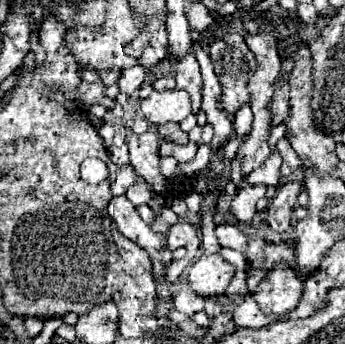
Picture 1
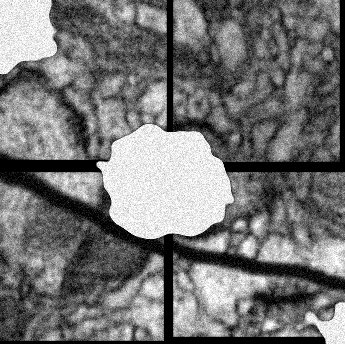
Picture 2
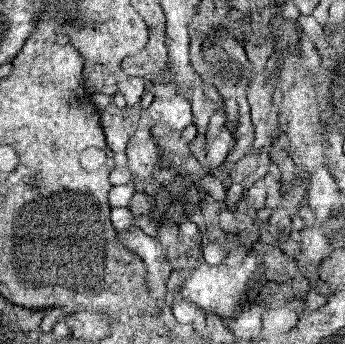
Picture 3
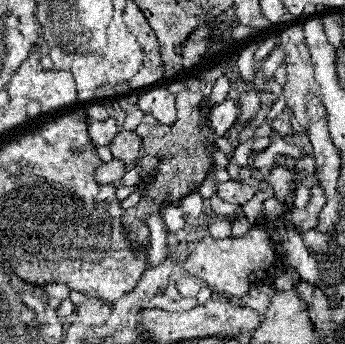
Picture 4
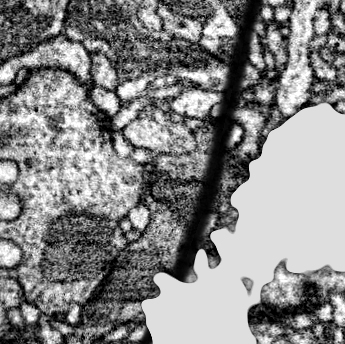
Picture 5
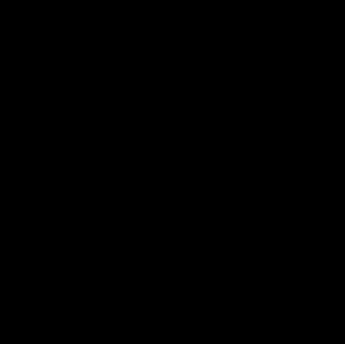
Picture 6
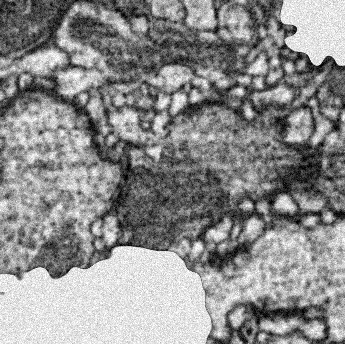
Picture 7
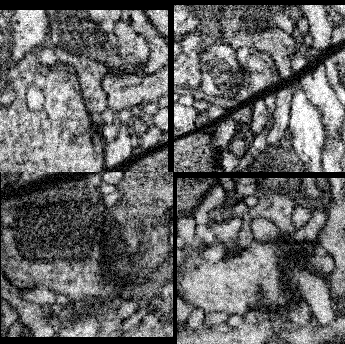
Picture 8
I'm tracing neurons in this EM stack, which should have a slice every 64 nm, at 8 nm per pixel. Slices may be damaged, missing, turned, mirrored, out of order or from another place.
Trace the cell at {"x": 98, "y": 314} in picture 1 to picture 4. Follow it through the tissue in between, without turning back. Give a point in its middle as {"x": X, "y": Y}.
{"x": 93, "y": 313}

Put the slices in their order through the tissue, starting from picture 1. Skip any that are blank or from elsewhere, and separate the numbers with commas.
1, 3, 4, 8, 5, 2, 7

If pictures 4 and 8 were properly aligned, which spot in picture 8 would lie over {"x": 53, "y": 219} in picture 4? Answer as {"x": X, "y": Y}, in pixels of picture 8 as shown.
{"x": 63, "y": 201}

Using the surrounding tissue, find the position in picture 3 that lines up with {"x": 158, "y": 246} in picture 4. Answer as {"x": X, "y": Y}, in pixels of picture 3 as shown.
{"x": 152, "y": 271}

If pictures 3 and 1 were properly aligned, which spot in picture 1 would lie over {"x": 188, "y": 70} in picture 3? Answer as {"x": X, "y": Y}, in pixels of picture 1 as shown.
{"x": 188, "y": 59}

